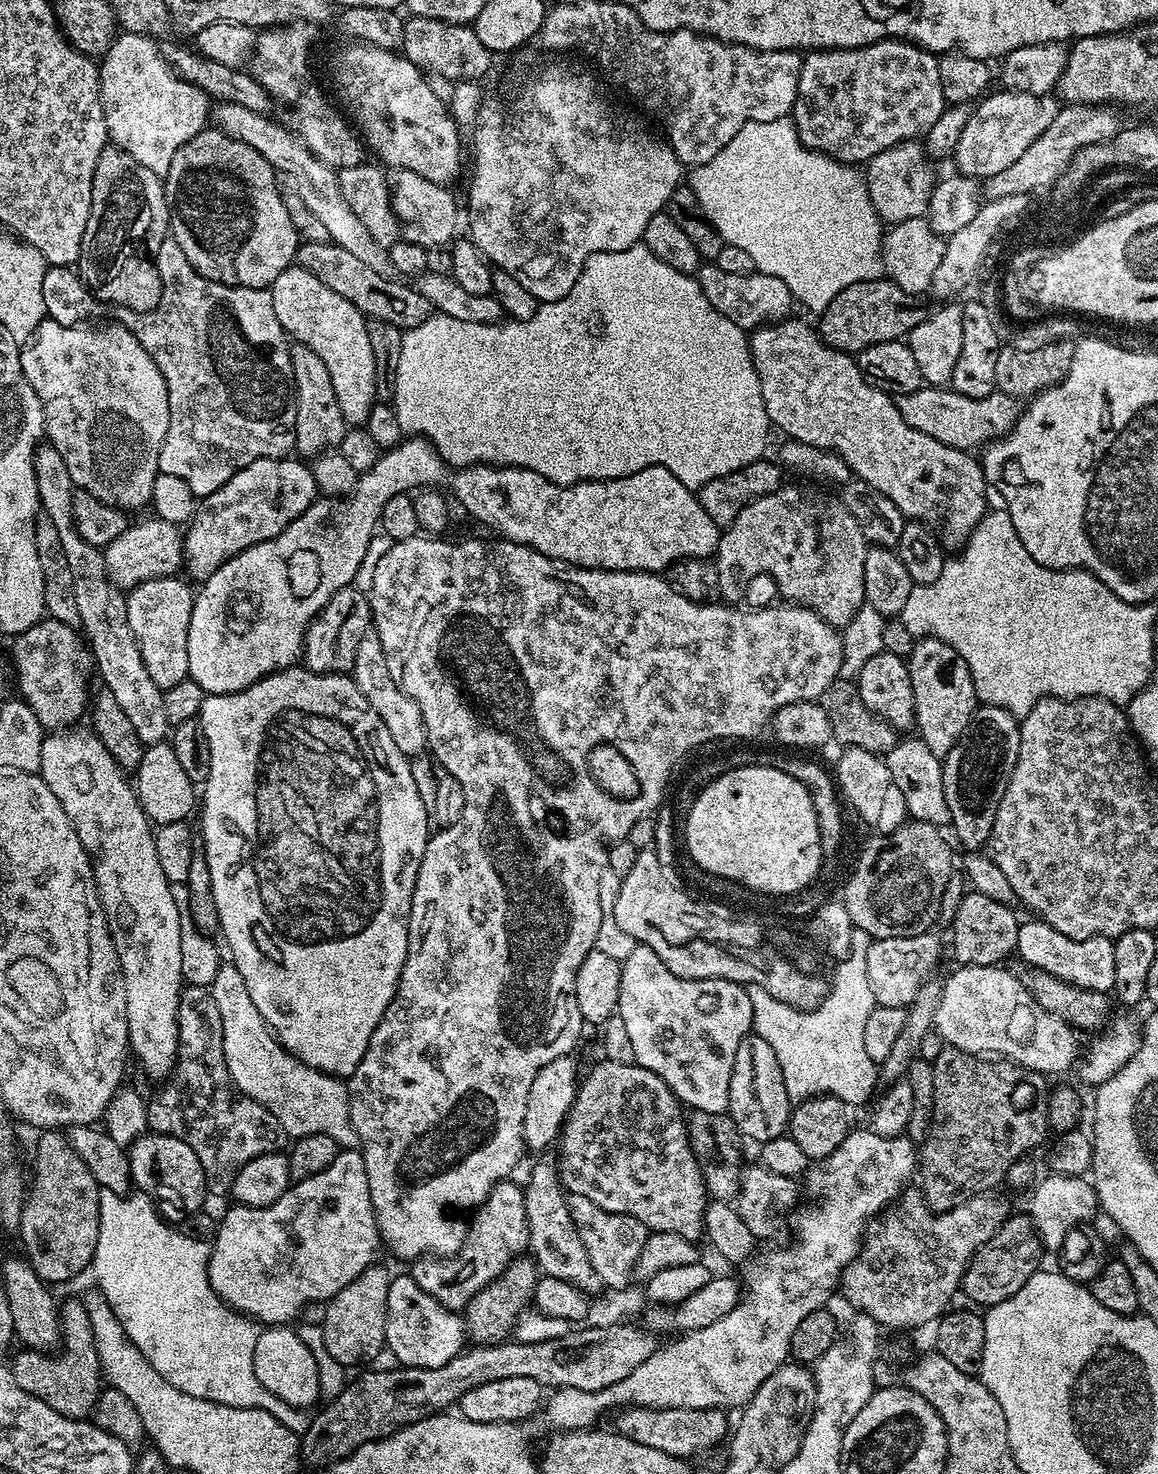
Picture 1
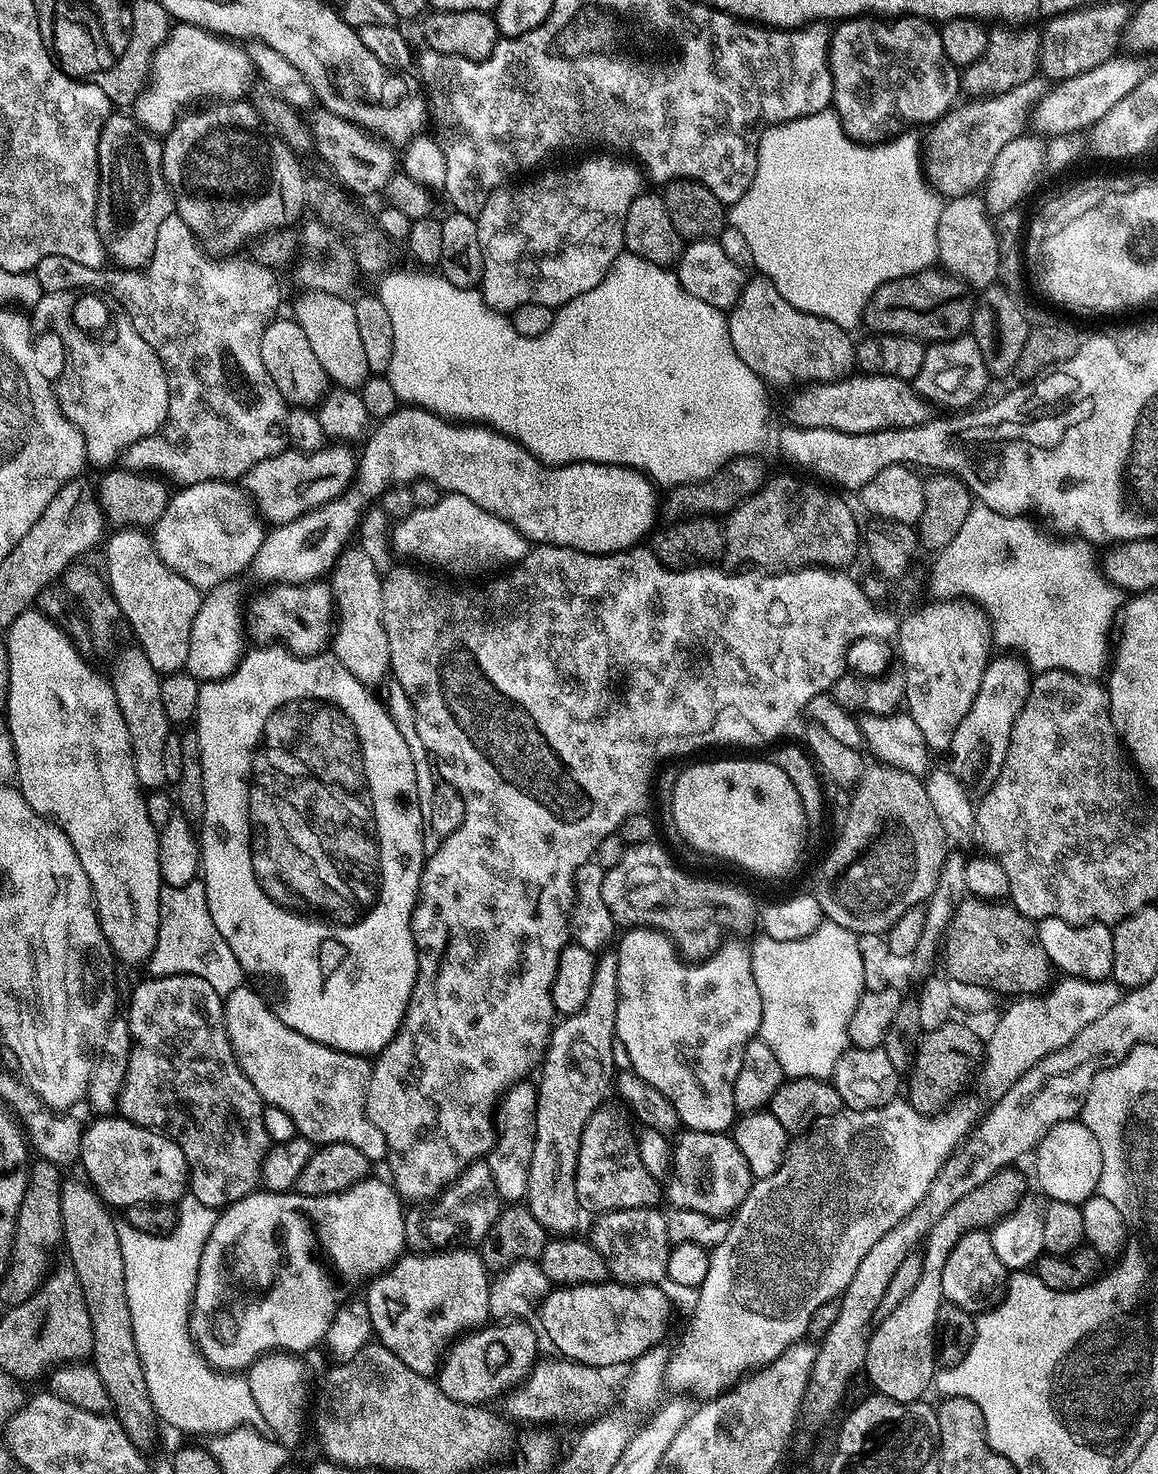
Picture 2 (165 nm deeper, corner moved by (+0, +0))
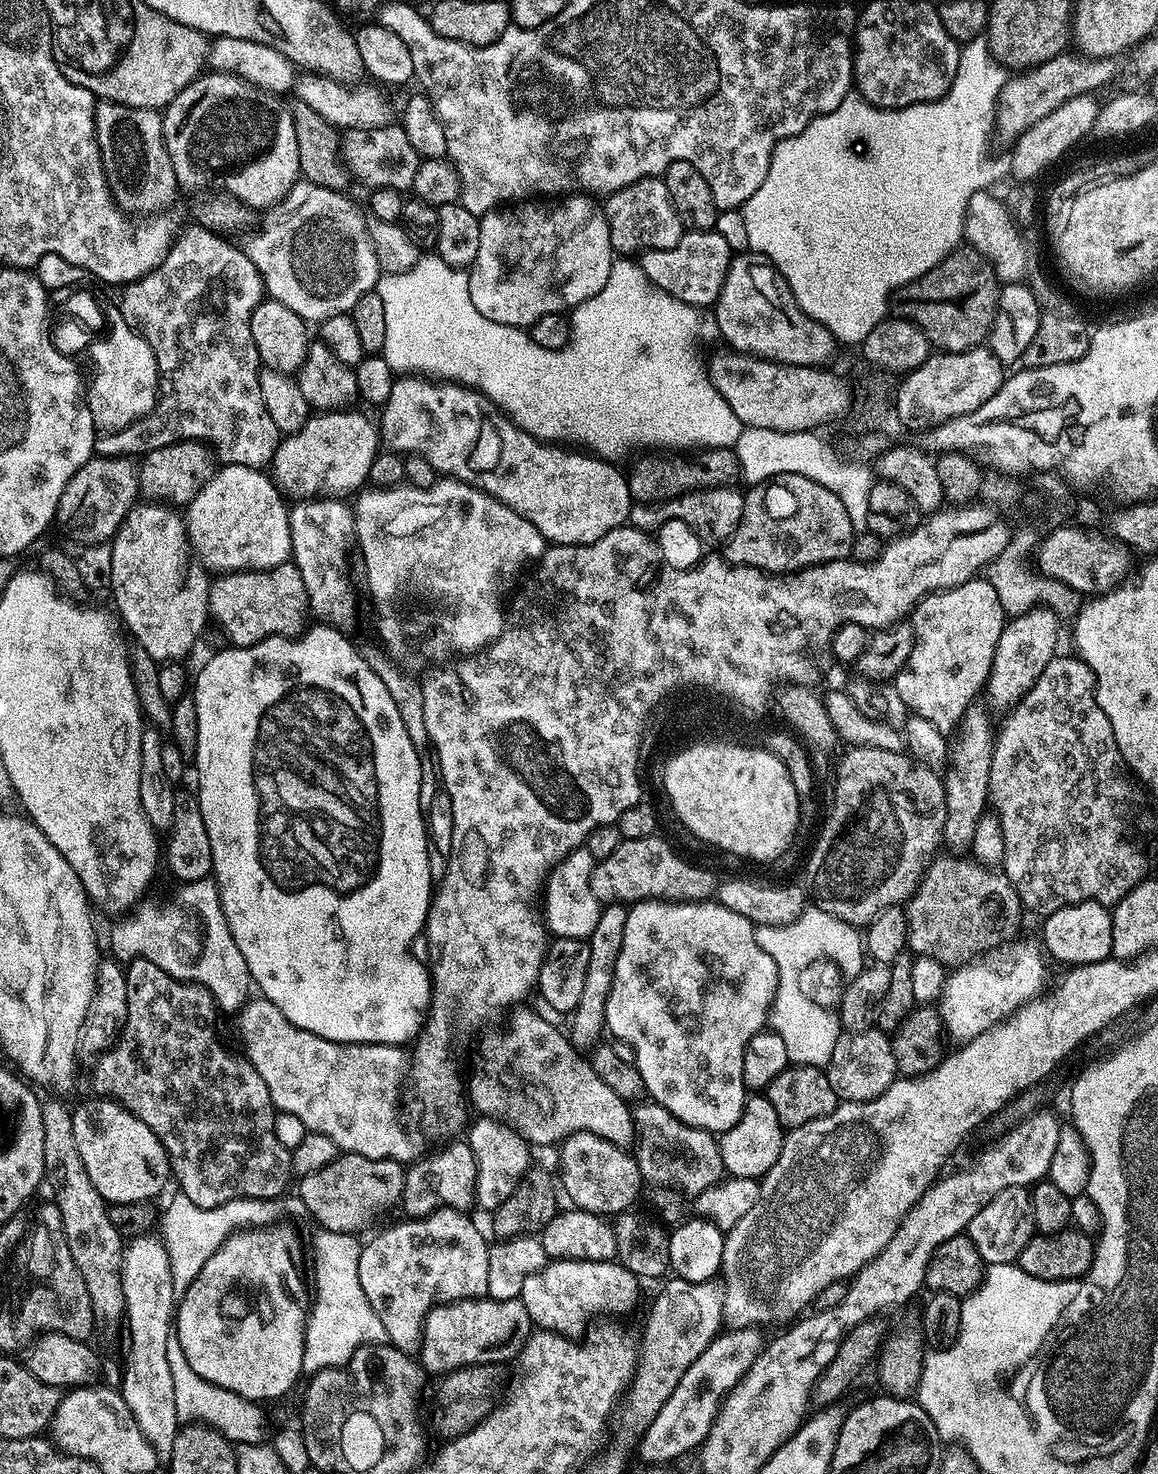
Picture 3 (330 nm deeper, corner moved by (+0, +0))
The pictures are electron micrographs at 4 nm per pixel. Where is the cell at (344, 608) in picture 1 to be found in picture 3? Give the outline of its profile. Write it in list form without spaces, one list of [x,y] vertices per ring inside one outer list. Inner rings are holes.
[[[292,562],[279,564],[273,568],[225,572],[217,575],[208,585],[208,610],[214,624],[216,620],[217,626],[224,631],[224,636],[228,639],[225,641],[234,648],[254,646],[267,636],[299,637],[309,623],[307,620],[310,620],[306,582],[302,582],[302,574],[298,574],[296,565]]]

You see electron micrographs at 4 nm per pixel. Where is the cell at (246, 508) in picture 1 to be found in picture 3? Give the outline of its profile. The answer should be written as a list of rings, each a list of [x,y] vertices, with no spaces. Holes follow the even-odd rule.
[[[317,411],[309,415],[302,430],[281,439],[271,462],[270,472],[273,472],[271,475],[275,483],[289,497],[318,498],[327,494],[332,498],[340,498],[345,495],[343,492],[355,493],[368,484],[370,462],[374,462],[381,447],[382,436],[373,417],[371,420],[364,412],[352,411]]]

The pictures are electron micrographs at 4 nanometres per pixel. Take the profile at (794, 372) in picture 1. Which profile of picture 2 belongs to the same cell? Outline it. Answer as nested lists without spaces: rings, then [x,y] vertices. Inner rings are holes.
[[[763,278],[749,279],[744,286],[743,294],[738,302],[727,313],[728,333],[730,342],[750,370],[764,381],[765,385],[792,384],[795,380],[806,380],[802,382],[815,382],[827,384],[833,380],[841,379],[853,371],[856,362],[856,349],[854,340],[849,333],[821,316],[815,316],[809,312],[798,310],[778,294],[778,290],[768,280]]]

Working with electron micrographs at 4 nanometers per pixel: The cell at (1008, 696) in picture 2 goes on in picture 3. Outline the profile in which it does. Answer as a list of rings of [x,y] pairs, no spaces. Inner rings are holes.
[[[1037,606],[1021,616],[1013,616],[1005,623],[994,650],[994,662],[988,675],[986,693],[998,707],[1007,709],[1017,704],[1038,682],[1038,674],[1046,670],[1050,661],[1058,655],[1060,644],[1060,620],[1057,609]]]

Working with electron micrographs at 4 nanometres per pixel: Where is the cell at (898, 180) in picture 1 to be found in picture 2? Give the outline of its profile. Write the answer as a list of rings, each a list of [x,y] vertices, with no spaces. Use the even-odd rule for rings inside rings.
[[[1033,78],[1030,82],[1022,82],[1022,86],[1014,86],[1014,90],[1006,90],[1006,94],[972,98],[964,102],[968,104],[957,103],[947,114],[941,116],[927,129],[928,137],[923,137],[922,140],[922,169],[932,191],[948,200],[973,195],[987,179],[994,166],[994,158],[998,158],[1002,146],[1006,146],[1006,142],[1015,140],[1025,131],[1027,112],[1044,96],[1045,91],[1045,81]]]

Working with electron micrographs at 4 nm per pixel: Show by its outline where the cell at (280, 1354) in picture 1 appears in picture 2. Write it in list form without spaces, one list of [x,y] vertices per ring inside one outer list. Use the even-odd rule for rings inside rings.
[[[274,1350],[257,1357],[255,1363],[249,1365],[246,1374],[253,1405],[256,1404],[273,1439],[289,1450],[294,1450],[301,1442],[306,1430],[306,1412],[310,1410],[306,1368],[301,1360],[293,1353]]]

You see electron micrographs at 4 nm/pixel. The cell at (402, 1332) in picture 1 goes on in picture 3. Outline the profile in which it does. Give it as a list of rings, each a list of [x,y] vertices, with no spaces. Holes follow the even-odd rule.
[[[440,1207],[437,1212],[431,1212],[429,1216],[421,1216],[419,1218],[401,1219],[401,1224],[396,1224],[393,1228],[384,1228],[372,1241],[365,1243],[360,1249],[360,1257],[358,1258],[358,1282],[362,1282],[362,1291],[366,1294],[366,1302],[370,1302],[370,1306],[374,1310],[374,1314],[378,1314],[378,1318],[382,1321],[382,1326],[386,1326],[386,1334],[388,1335],[387,1343],[392,1344],[398,1350],[409,1354],[416,1354],[420,1351],[420,1339],[424,1333],[424,1319],[428,1317],[428,1311],[435,1308],[438,1304],[449,1304],[452,1300],[474,1300],[488,1296],[488,1287],[486,1286],[486,1262],[488,1261],[489,1241],[484,1240],[484,1236],[480,1233],[480,1228],[474,1221],[468,1217],[467,1211],[459,1208]]]

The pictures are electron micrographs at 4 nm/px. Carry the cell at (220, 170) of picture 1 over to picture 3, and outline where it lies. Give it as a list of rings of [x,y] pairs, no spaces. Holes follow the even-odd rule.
[[[212,70],[197,76],[162,112],[164,141],[170,162],[174,162],[177,185],[181,189],[191,189],[192,179],[201,180],[201,185],[215,186],[234,194],[234,198],[253,210],[267,210],[278,204],[301,179],[296,122],[292,119],[291,107],[280,100],[283,99],[277,93],[251,84],[235,72]]]

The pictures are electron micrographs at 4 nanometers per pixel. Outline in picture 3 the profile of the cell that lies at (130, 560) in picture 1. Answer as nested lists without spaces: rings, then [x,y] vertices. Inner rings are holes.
[[[225,463],[223,467],[224,469],[221,472],[219,469],[213,475],[212,481],[186,505],[188,540],[192,543],[192,551],[196,553],[200,563],[208,570],[217,568],[215,571],[220,574],[273,568],[289,563],[292,554],[288,521],[290,508],[287,503],[284,505],[285,497],[281,489],[267,475],[264,477],[265,473],[259,468],[229,463]]]

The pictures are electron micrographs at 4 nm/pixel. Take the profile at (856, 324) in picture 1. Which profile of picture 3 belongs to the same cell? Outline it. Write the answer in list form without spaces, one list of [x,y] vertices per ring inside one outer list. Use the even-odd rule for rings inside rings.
[[[976,256],[972,260],[973,262],[954,262],[955,260],[945,259],[926,273],[928,284],[932,284],[932,278],[938,278],[938,284],[942,286],[940,294],[946,294],[946,302],[952,302],[954,306],[934,306],[932,310],[932,302],[914,304],[914,300],[922,300],[922,290],[900,288],[894,294],[895,315],[901,320],[909,320],[911,324],[919,326],[922,334],[926,334],[926,338],[932,343],[933,349],[941,352],[965,352],[971,348],[979,348],[987,341],[1002,285],[987,259]]]

